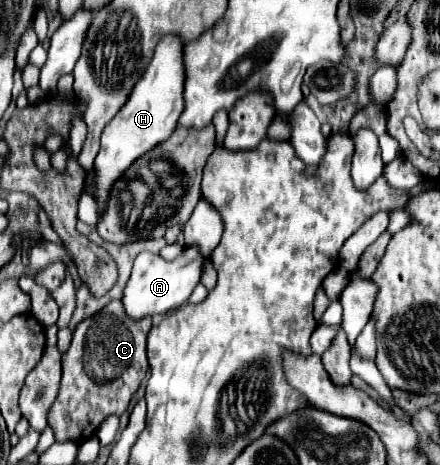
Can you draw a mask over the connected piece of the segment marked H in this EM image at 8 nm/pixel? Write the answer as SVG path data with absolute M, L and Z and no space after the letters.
M167 34L155 48L155 54L145 70L145 74L133 86L125 106L117 112L117 116L105 126L101 134L101 150L95 158L95 182L97 182L97 202L99 210L105 210L105 196L109 196L109 186L135 162L141 154L153 150L157 142L169 138L175 130L177 120L183 112L183 84L185 84L185 68L183 68L183 38Z

